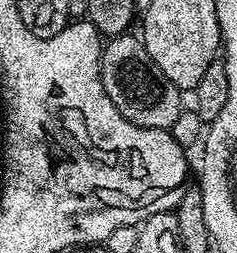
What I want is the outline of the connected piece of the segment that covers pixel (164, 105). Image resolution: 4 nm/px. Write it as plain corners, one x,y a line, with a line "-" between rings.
124,33
108,38
102,44
99,55
99,76
103,82
105,93
113,105
133,125
142,127
162,127
170,129
173,121
177,121
181,110
181,92
153,65
153,57
145,49
142,38
138,34

